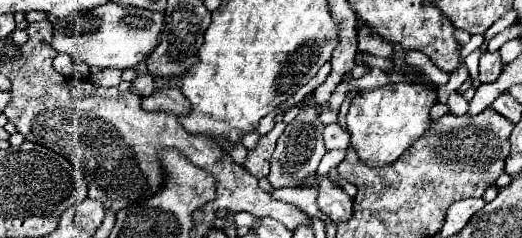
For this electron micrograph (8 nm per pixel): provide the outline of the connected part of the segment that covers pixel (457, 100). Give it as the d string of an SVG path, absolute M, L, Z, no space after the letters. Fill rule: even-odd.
M451 93L447 105L449 105L451 115L465 115L467 113L467 101L459 93Z

